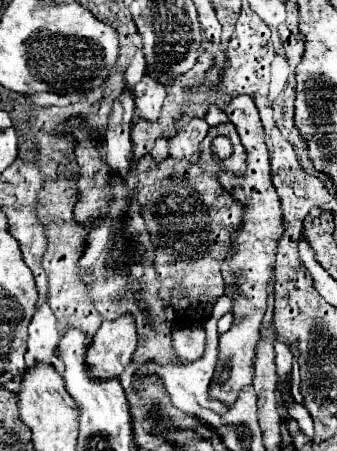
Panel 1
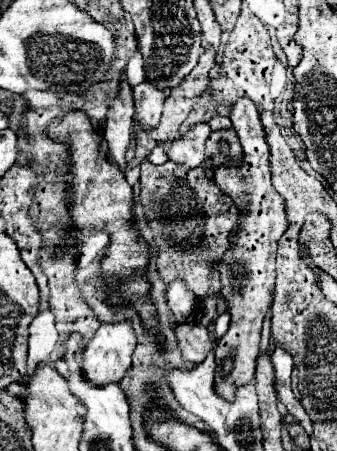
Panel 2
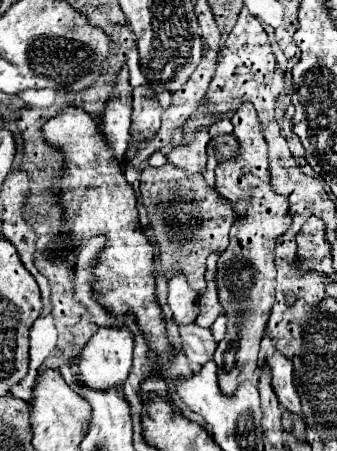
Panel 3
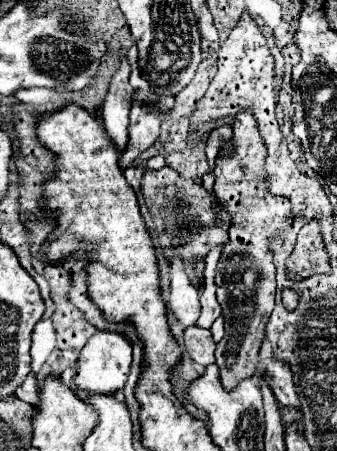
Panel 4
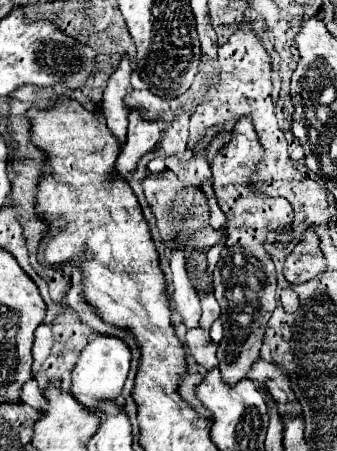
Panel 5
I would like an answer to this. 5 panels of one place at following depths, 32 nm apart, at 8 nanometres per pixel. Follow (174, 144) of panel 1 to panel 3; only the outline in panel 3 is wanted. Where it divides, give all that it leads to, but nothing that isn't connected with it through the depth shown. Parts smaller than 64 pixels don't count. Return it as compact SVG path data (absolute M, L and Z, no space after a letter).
M198 130L188 146L178 146L168 152L168 162L176 168L182 168L186 174L196 174L206 170L206 146L208 146L208 130Z

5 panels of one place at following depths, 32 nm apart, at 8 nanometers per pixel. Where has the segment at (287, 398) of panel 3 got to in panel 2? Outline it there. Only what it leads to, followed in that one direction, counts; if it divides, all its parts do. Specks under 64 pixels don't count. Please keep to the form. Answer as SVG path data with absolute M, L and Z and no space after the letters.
M276 348L274 354L272 354L272 366L274 366L274 388L276 388L276 394L280 396L280 402L288 408L288 412L294 418L300 420L304 430L310 434L312 422L308 420L308 414L304 412L300 400L294 396L292 386L290 386L290 374L292 374L292 368L294 368L292 358L282 348Z

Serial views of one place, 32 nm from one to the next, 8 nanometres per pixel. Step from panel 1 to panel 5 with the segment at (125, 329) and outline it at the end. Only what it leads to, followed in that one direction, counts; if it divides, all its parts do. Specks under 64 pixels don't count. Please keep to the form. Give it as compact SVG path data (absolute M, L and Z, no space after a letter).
M98 336L94 342L90 342L74 370L72 370L72 386L70 386L70 394L90 412L98 412L100 408L100 402L102 400L116 400L122 392L122 386L126 382L126 376L128 376L128 370L130 370L130 350L128 346L114 338L114 336Z

